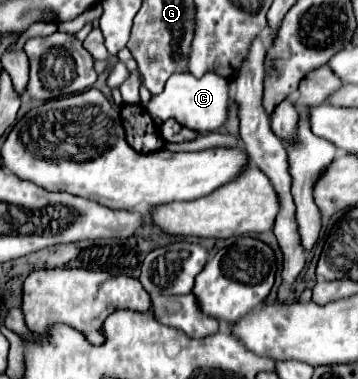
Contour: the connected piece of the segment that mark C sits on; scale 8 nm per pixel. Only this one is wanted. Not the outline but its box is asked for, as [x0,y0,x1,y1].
[144,72,230,134]

